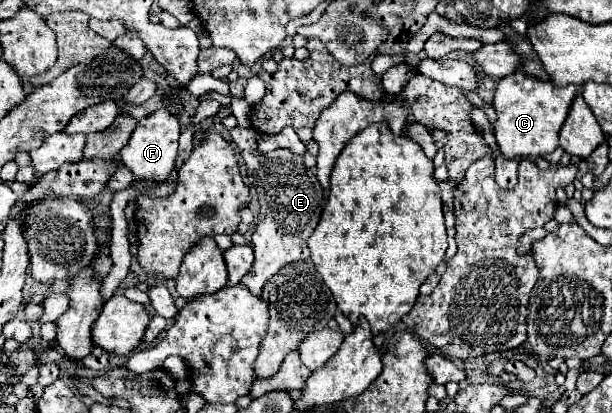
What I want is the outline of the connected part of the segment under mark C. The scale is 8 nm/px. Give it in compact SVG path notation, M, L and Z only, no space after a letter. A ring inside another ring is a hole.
M523 73L507 75L499 81L495 89L493 107L497 113L497 121L493 123L493 135L499 147L499 153L505 159L515 157L541 157L559 147L559 129L567 117L567 111L577 95L579 87L565 85L553 87L549 81L531 79Z

